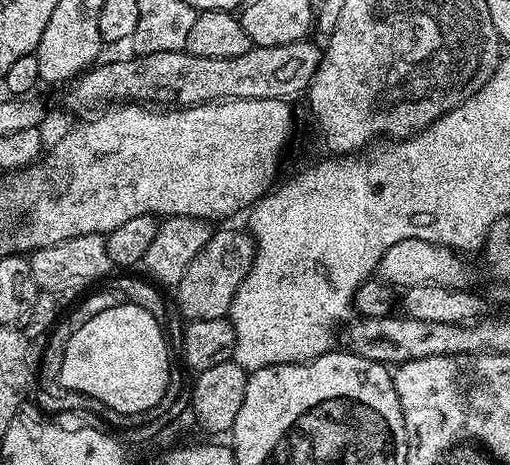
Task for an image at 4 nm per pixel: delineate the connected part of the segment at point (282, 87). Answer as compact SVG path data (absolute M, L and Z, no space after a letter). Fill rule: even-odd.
M312 40L281 44L280 46L252 46L249 52L241 56L228 58L210 58L188 54L186 50L173 52L153 52L131 56L128 62L107 62L96 64L83 71L66 87L67 106L71 110L87 110L94 102L102 98L118 100L123 104L154 104L159 108L182 108L201 106L204 102L226 100L228 98L248 98L249 100L294 99L294 94L302 95L311 84L311 77L319 70L319 61L323 59L323 50Z

